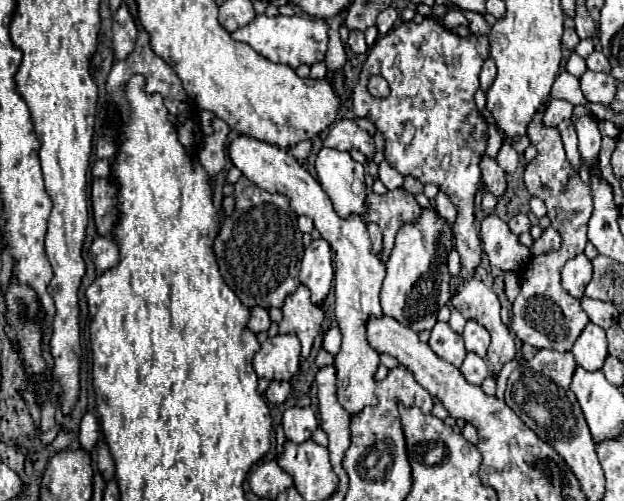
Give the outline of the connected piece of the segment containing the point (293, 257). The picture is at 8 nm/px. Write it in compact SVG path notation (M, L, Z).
M244 175L234 191L236 209L222 223L214 241L220 273L230 289L248 307L282 307L286 295L294 293L300 285L298 271L304 255L302 233L296 225L298 215L292 211L284 195L274 195L254 185Z

